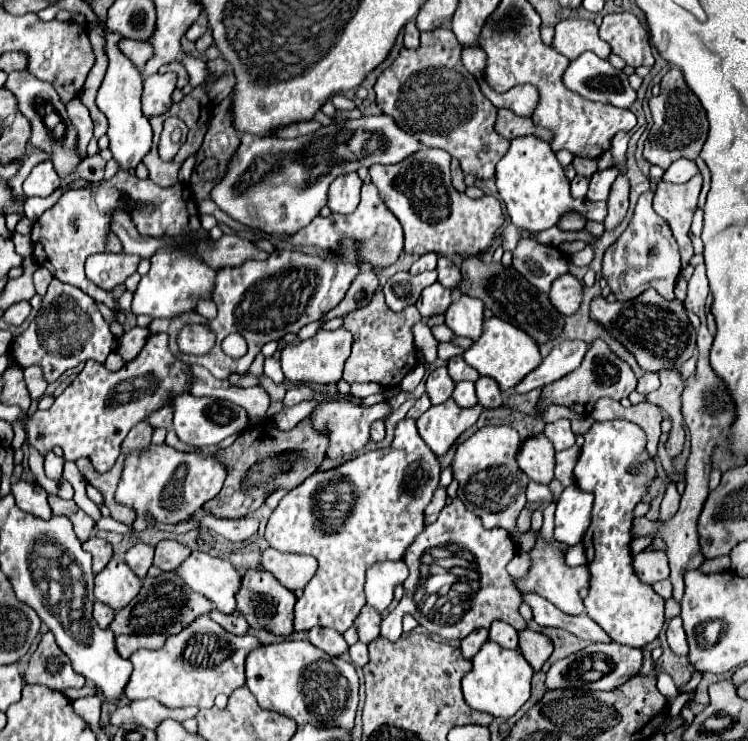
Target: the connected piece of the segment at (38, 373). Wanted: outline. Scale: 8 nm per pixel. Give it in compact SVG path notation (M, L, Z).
M28 367L24 371L24 379L26 379L26 385L28 385L28 391L30 391L32 399L38 399L38 397L44 395L48 383L42 375L42 367Z

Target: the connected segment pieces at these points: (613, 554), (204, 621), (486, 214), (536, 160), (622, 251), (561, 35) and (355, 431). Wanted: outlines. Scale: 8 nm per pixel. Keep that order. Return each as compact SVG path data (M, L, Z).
M600 421L590 427L590 431L584 435L584 445L580 459L574 467L574 479L578 489L588 491L594 495L594 513L592 523L582 539L584 551L588 557L588 569L590 569L590 593L584 599L586 613L590 619L594 619L614 643L630 645L630 647L644 647L652 643L662 627L664 627L664 599L654 593L652 585L646 585L638 579L632 567L632 521L634 521L634 507L642 501L646 495L650 483L656 479L656 463L646 451L646 433L628 421Z
M202 615L178 635L168 637L162 649L138 649L132 653L130 661L134 671L128 685L124 687L124 697L130 701L152 697L166 707L212 707L216 695L230 695L234 689L246 683L244 661L246 655L256 647L260 647L256 637L238 637L226 633L208 615Z
M422 147L416 155L396 163L396 165L374 165L370 167L370 179L380 189L380 197L388 205L388 209L398 217L404 227L404 251L414 255L424 253L442 253L442 255L464 255L464 253L484 253L492 247L498 229L504 223L500 201L494 197L470 199L464 193L458 193L450 183L450 155L440 149Z
M516 137L508 153L496 165L496 187L506 203L506 211L514 225L528 231L544 231L554 227L566 213L580 213L586 221L602 223L607 215L606 202L590 202L586 198L574 199L570 195L570 181L564 175L550 143L538 137Z
M652 191L640 195L636 203L636 217L632 217L626 231L612 243L604 253L602 277L608 281L612 293L618 301L628 301L654 287L666 301L674 301L674 281L680 273L680 253L678 243L664 219L652 209Z
M590 19L560 21L552 47L568 59L576 59L584 51L594 51L600 59L608 59L610 55L610 47L598 37L598 27Z
M326 403L326 405L318 405L312 413L310 413L310 421L312 421L312 427L318 431L318 433L326 433L330 443L328 443L328 449L326 449L326 457L328 459L336 459L336 457L342 457L342 455L348 455L348 453L354 453L358 449L362 449L368 441L368 431L370 431L370 425L372 421L376 419L382 419L382 417L388 417L390 415L390 405L388 403L378 403L374 407L356 407L352 403Z

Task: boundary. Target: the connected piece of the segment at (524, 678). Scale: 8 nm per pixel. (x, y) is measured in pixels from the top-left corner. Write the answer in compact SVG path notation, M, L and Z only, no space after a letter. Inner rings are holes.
M488 641L472 659L472 665L472 671L462 679L462 693L472 709L490 713L494 717L512 717L528 701L534 669L518 649L502 649L500 645Z

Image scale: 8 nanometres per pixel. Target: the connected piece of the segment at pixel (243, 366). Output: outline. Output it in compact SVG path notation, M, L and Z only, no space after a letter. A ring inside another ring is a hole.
M342 239L340 253L334 253L332 257L310 255L302 251L274 251L266 261L246 261L240 267L222 267L218 271L218 279L212 295L214 303L218 305L216 319L206 321L196 311L190 311L188 315L180 315L174 319L154 319L148 329L150 333L162 333L162 331L166 333L166 327L168 327L170 351L184 363L202 365L218 379L226 379L230 373L242 375L250 369L252 359L260 353L264 343L272 339L278 341L288 331L298 333L304 325L308 325L310 321L318 321L322 315L334 309L344 299L344 293L354 281L354 275L358 275L360 267L362 263L352 239ZM186 323L200 323L200 325L212 327L212 331L216 333L216 345L204 355L182 353L178 349L176 335ZM230 333L240 333L244 335L244 339L248 339L248 353L240 359L228 357L220 347L222 339Z

